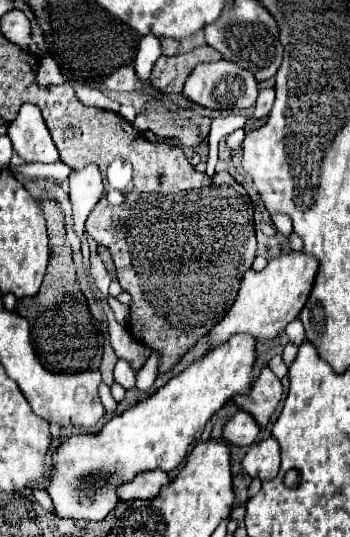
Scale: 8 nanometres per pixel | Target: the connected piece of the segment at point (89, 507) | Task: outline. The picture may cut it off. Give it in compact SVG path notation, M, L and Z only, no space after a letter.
M235 334L225 344L207 350L207 354L173 376L149 398L139 400L123 414L115 414L99 432L73 432L61 440L45 476L45 490L53 502L53 514L75 520L105 520L121 502L115 490L123 482L147 470L161 468L171 472L177 468L191 442L201 436L209 418L235 394L249 394L255 380L255 344L253 336Z

